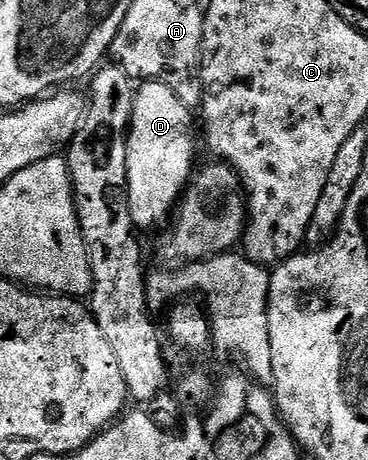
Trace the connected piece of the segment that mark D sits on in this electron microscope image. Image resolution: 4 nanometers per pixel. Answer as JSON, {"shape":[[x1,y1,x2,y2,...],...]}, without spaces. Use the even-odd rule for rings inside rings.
{"shape":[[149,80,136,88,132,125,128,127,126,178,128,179,128,209,132,215,133,225,137,229,160,228,164,223,167,225,170,217,177,211,184,189,188,187,194,175,192,159,196,156,196,144,192,141,192,116,188,112,191,112,189,105,180,99,173,85,159,80]]}

